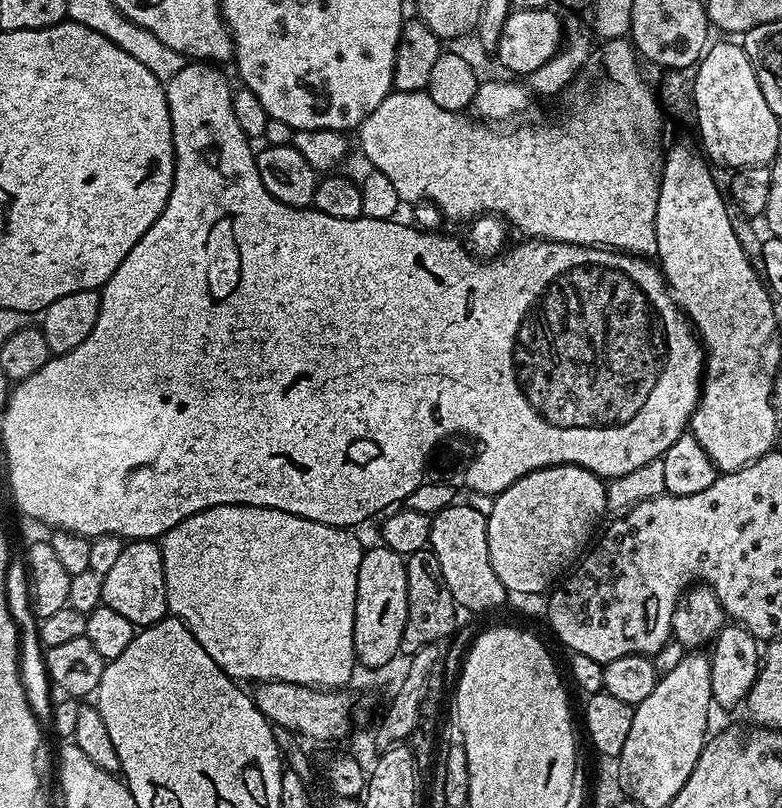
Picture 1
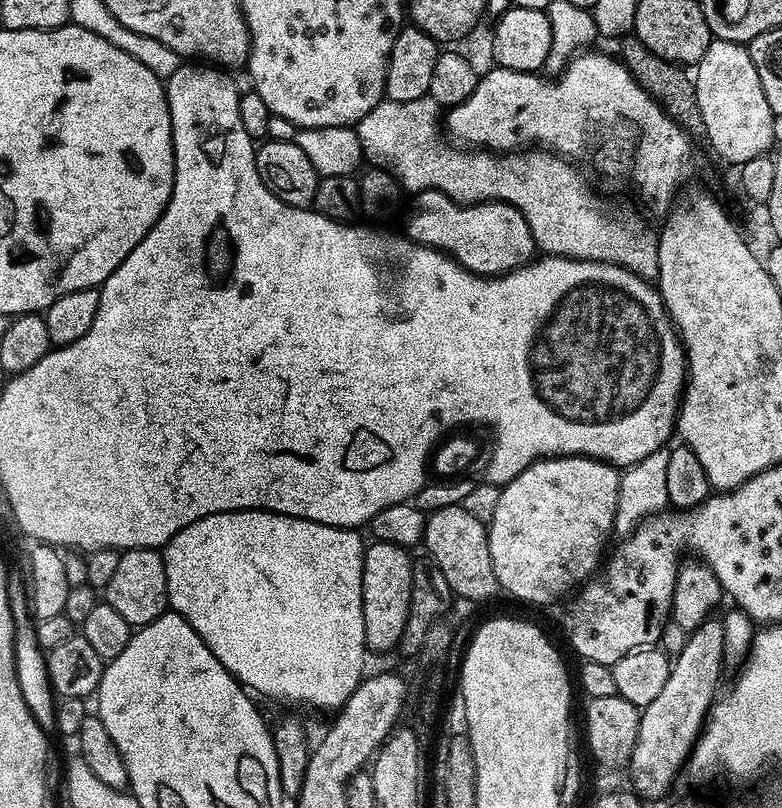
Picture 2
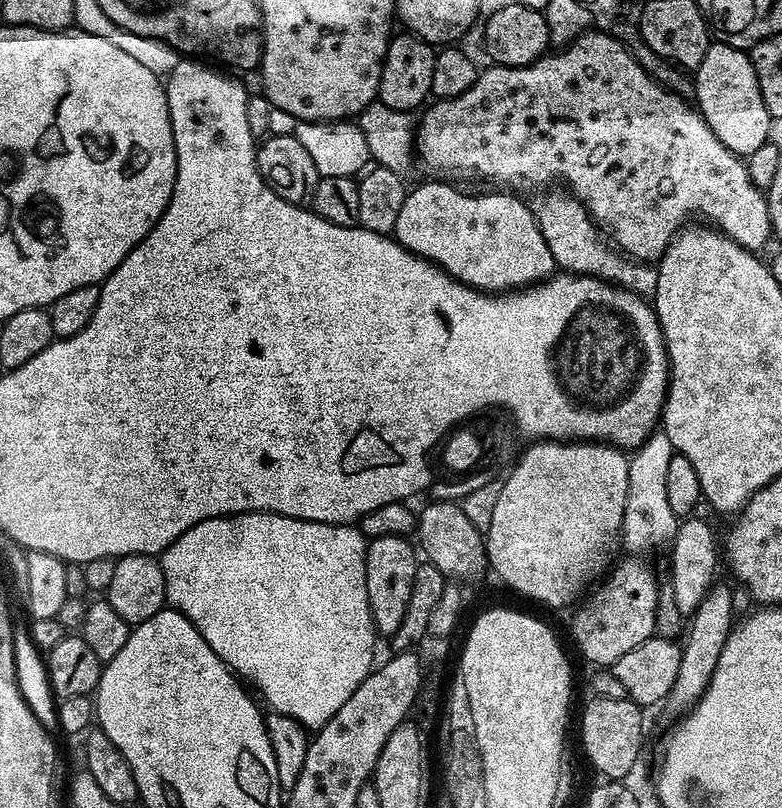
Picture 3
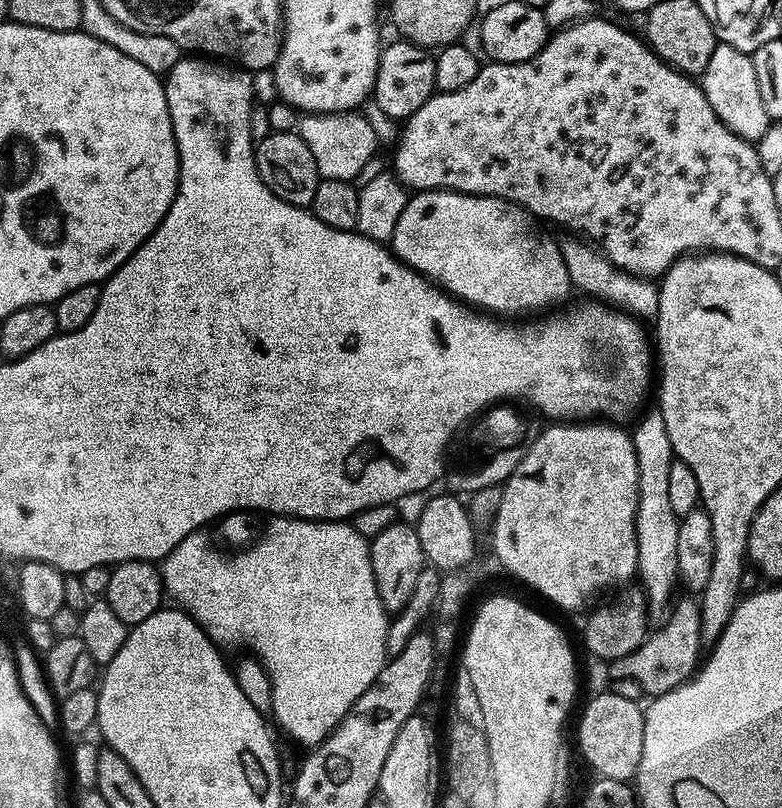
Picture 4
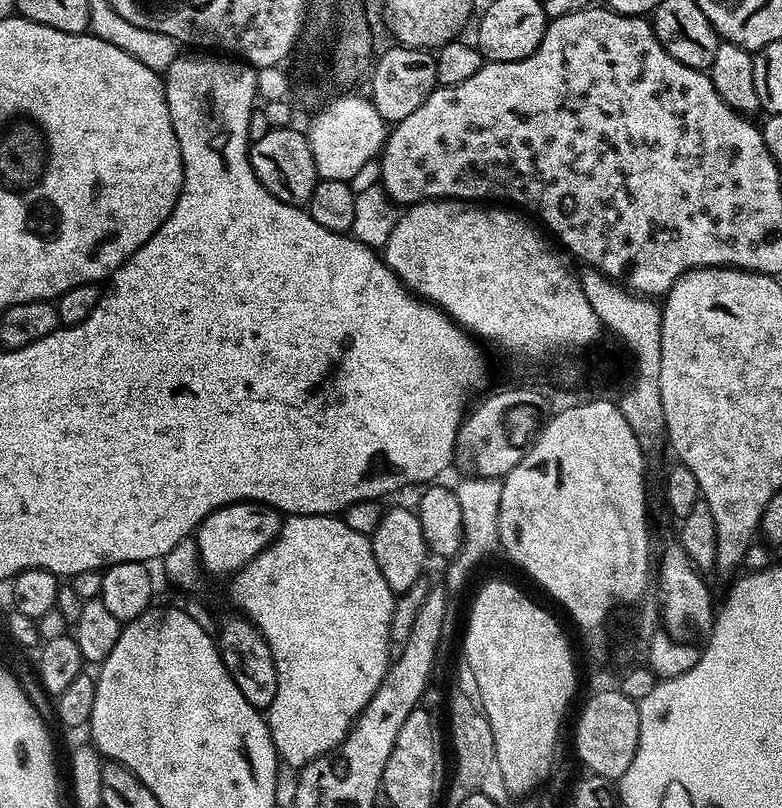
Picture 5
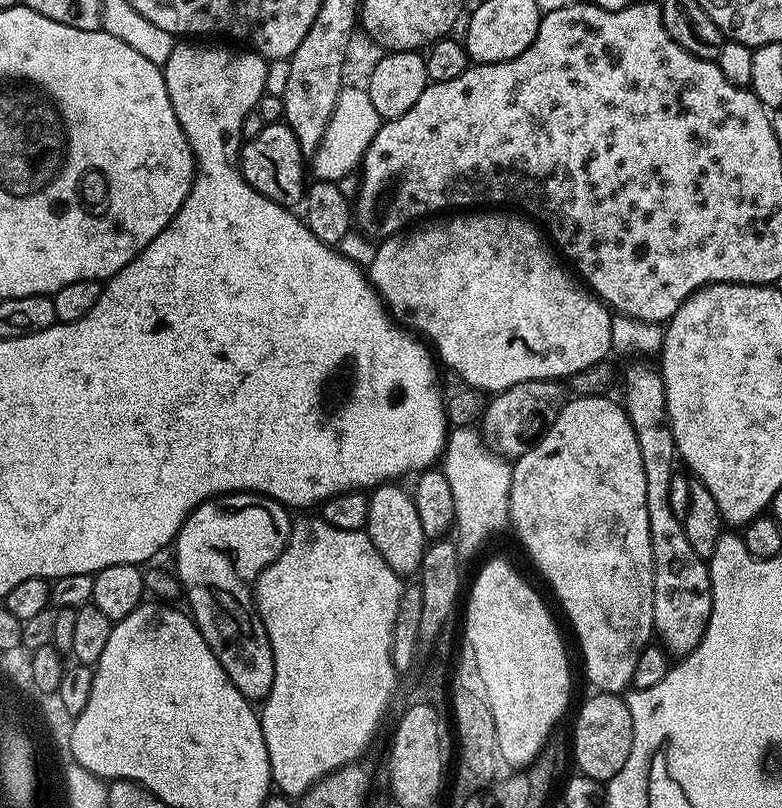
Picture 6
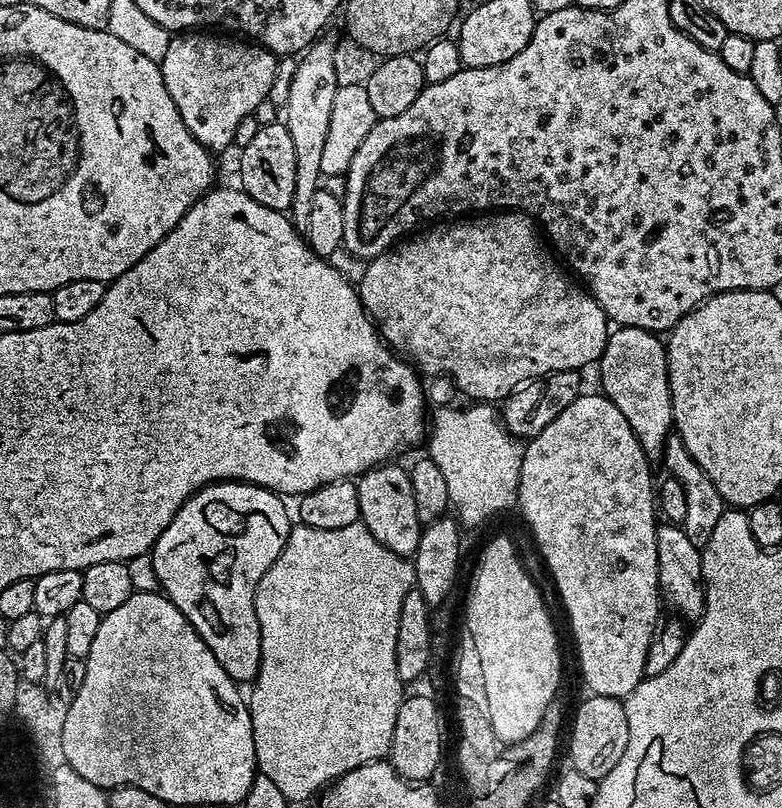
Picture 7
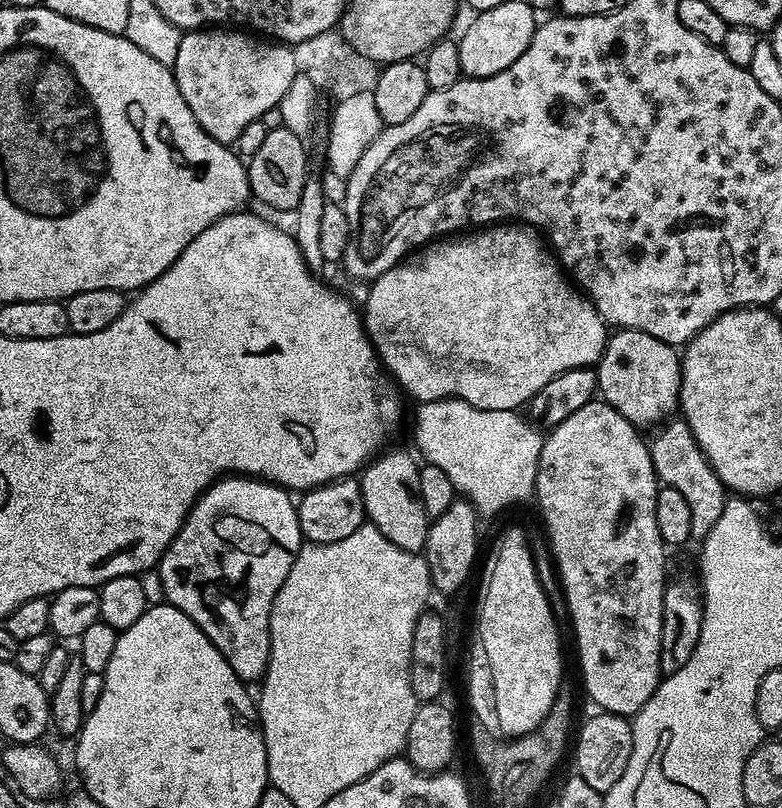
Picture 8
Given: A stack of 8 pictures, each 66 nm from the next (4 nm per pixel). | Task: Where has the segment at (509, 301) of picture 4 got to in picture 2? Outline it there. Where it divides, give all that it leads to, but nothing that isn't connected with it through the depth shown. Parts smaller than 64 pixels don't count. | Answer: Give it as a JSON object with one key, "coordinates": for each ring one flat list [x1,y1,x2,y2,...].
{"coordinates":[[426,190,415,193,411,197,412,213,408,216,408,239,416,244,425,244,427,248,437,248,447,256,457,260,463,268,477,272,480,276,501,276,503,272,512,272,527,264,537,255,534,234,530,234,530,226,526,218,514,206,504,204,500,200,488,200,485,204,459,204,438,190]]}

